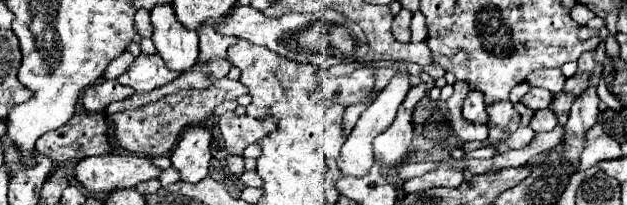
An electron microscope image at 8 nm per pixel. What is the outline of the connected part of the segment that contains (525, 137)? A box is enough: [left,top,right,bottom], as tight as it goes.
[495,126,535,152]

